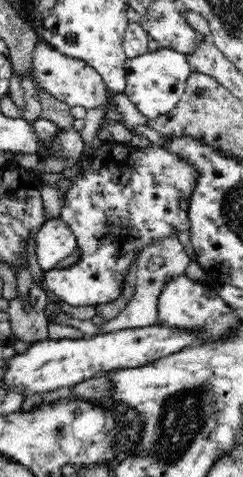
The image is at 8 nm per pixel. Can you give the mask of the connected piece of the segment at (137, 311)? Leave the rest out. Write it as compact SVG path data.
M166 237L166 239L162 239L162 241L150 243L148 247L144 247L144 249L138 253L135 295L118 317L110 319L110 321L104 323L101 328L97 328L91 320L80 321L80 319L73 319L61 310L56 316L48 316L48 320L49 322L57 322L58 324L66 324L66 326L78 328L84 332L84 335L89 337L96 336L99 333L105 335L106 333L115 333L122 329L134 329L155 325L158 321L157 302L160 293L164 290L164 283L166 283L168 279L172 279L172 277L176 277L176 275L185 273L184 271L186 271L186 267L188 267L190 261L192 260L188 257L188 254L186 254L184 246L182 246L182 243L177 237Z

